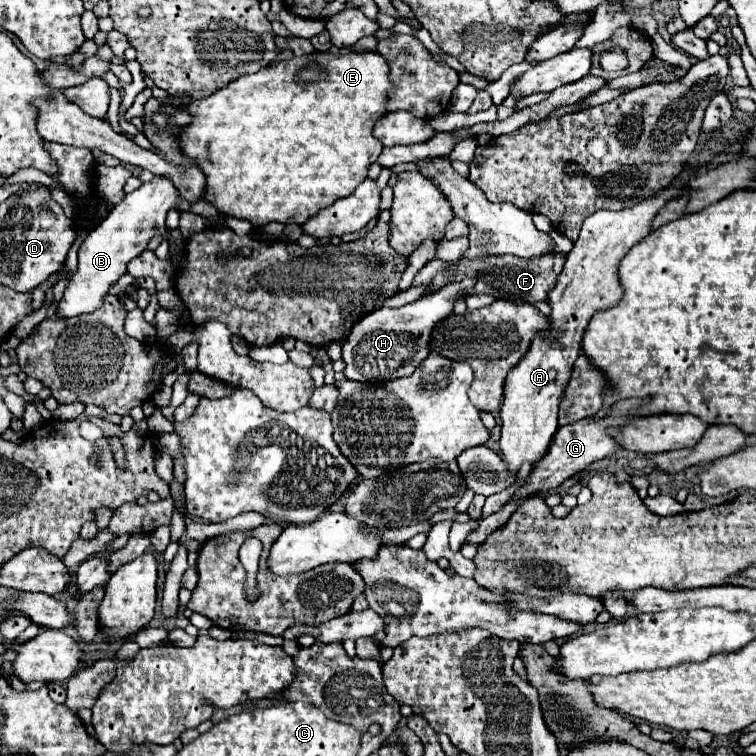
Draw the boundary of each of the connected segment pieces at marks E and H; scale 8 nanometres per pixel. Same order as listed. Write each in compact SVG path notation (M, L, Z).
M350 48L340 50L338 54L314 52L314 54L308 54L308 56L302 56L302 58L292 58L292 60L284 60L284 62L278 62L278 64L270 64L268 68L262 68L256 74L240 76L238 80L234 80L228 86L216 90L208 98L190 102L188 106L178 106L178 108L186 108L192 116L192 124L184 128L182 136L178 136L178 144L182 144L182 152L186 152L186 156L198 160L198 166L202 168L204 176L206 176L206 196L204 196L204 200L210 202L220 214L242 218L242 220L248 220L250 224L256 224L256 226L266 226L270 222L304 224L310 216L316 216L322 208L334 204L334 200L350 196L356 190L356 186L364 182L370 164L376 162L376 158L380 156L380 152L384 148L382 142L372 136L372 126L380 116L386 114L386 92L390 88L392 88L392 82L388 78L388 64L378 52L356 54Z
M464 278L462 282L448 284L434 294L426 294L420 300L406 304L402 308L382 308L366 314L358 324L352 326L344 344L342 344L342 360L346 362L344 376L356 382L388 382L402 376L410 376L418 364L430 354L430 332L436 322L444 320L452 314L454 302L462 300L462 290L472 288L476 284L474 278Z

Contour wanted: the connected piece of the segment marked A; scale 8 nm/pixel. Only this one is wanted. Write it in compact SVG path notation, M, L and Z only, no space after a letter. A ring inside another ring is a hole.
M680 176L680 184L664 188L636 206L620 212L600 210L584 220L580 238L574 242L574 248L566 256L562 274L558 276L554 288L548 292L548 304L552 308L548 316L550 332L534 336L530 352L526 352L526 356L522 356L522 360L510 370L510 376L506 376L504 402L500 410L500 450L504 462L512 472L518 472L524 462L538 462L546 454L552 436L558 430L558 404L562 400L566 384L570 382L574 360L580 356L582 334L596 312L612 308L620 302L622 286L618 280L618 262L634 244L638 244L648 234L656 212L680 194L682 182L686 180Z

